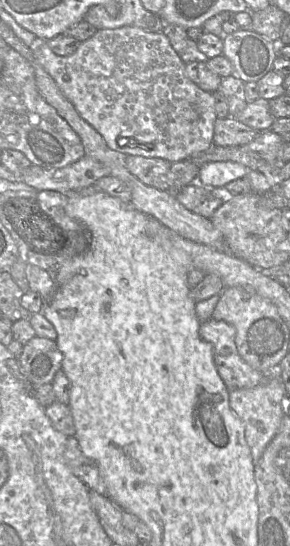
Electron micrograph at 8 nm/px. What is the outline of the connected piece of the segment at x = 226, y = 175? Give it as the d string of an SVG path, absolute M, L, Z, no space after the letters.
M232 161L209 162L200 166L197 182L206 188L221 189L229 182L241 179L250 170Z

